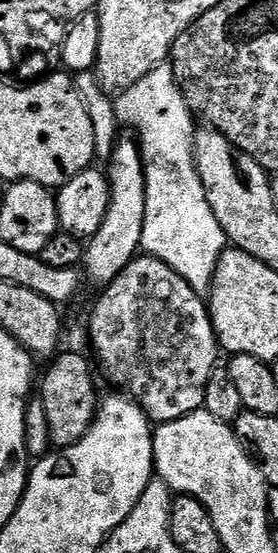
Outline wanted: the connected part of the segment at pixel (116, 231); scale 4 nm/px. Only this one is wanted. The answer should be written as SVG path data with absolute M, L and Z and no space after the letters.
M121 137L113 148L110 165L106 170L108 185L112 192L108 201L106 220L102 220L102 228L98 228L98 232L84 248L83 273L87 281L89 278L92 282L100 282L101 287L110 285L120 275L122 268L126 268L126 264L130 264L132 259L137 257L142 240L142 228L146 216L144 161L140 159L139 145L131 137L129 138Z

